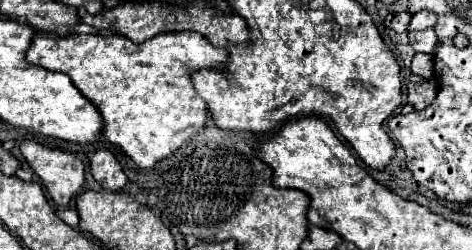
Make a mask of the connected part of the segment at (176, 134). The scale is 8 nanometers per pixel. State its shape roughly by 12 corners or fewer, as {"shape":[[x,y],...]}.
{"shape":[[35,33],[103,137],[149,169],[207,125],[191,75],[229,53],[201,33]]}

